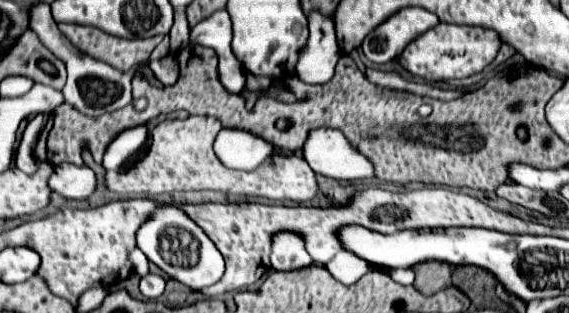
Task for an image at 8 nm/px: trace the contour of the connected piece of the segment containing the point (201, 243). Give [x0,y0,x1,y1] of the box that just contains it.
[137,206,225,290]

